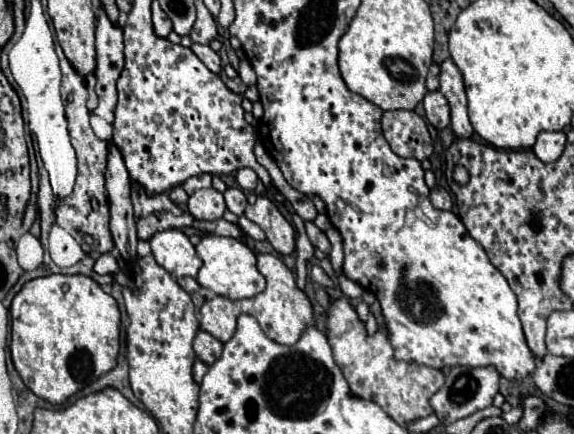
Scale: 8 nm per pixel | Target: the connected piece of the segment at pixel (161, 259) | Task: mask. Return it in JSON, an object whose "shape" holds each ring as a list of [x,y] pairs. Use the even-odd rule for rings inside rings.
{"shape":[[[166,229],[150,239],[152,255],[160,267],[164,267],[172,277],[194,277],[202,267],[200,257],[194,251],[190,239],[178,229]]]}

